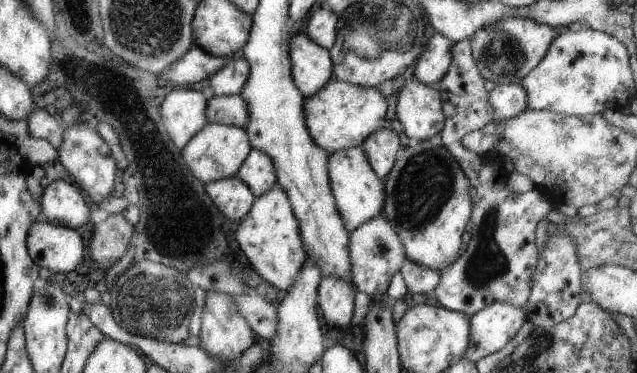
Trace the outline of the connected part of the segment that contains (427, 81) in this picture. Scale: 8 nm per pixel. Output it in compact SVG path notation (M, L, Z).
M439 32L426 40L421 55L414 63L413 79L423 85L435 87L435 84L445 75L451 61L452 41Z

